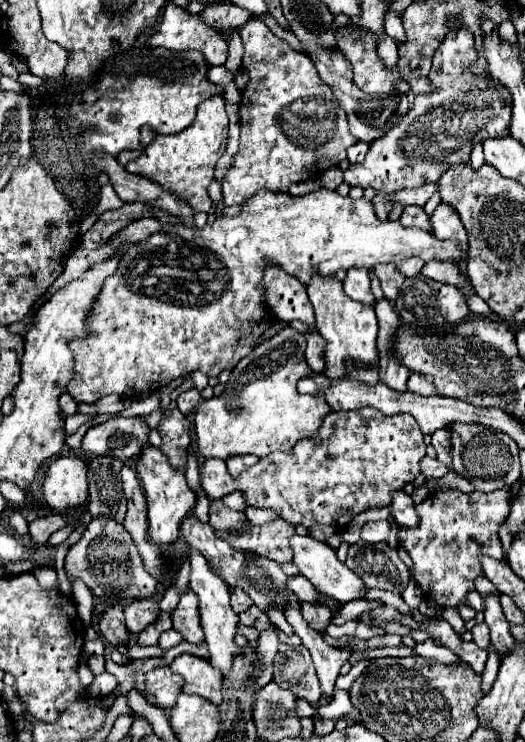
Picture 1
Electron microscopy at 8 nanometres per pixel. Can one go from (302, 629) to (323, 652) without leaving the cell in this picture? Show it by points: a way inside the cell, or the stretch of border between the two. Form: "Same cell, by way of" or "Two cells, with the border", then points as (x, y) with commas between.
Same cell, by way of (311, 644)

